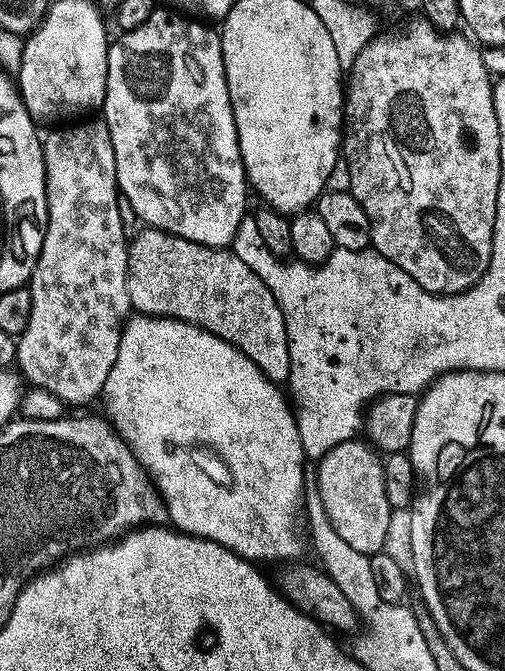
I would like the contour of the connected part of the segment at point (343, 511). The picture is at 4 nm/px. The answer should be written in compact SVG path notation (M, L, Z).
M353 438L338 442L315 468L314 487L320 491L320 501L334 530L362 554L371 556L384 551L392 507L386 498L386 482L382 482L384 461L381 453L367 439Z

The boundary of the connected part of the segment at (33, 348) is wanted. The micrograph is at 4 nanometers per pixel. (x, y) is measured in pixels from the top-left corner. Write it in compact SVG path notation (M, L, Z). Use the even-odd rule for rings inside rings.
M88 119L53 127L42 136L48 221L38 262L26 285L32 295L30 322L26 322L26 330L16 341L15 367L19 375L31 387L50 390L68 406L88 404L103 393L110 366L118 358L124 325L132 312L128 293L129 239L123 234L122 214L118 214L120 193L116 186L114 142L110 142L104 119Z

